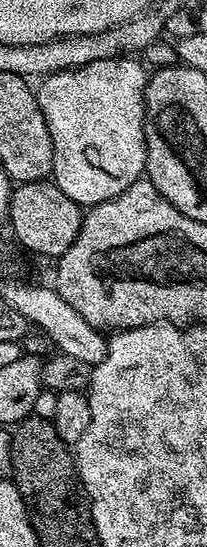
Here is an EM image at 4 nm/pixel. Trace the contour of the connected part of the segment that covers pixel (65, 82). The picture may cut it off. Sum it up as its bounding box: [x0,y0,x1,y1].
[36,57,149,208]

